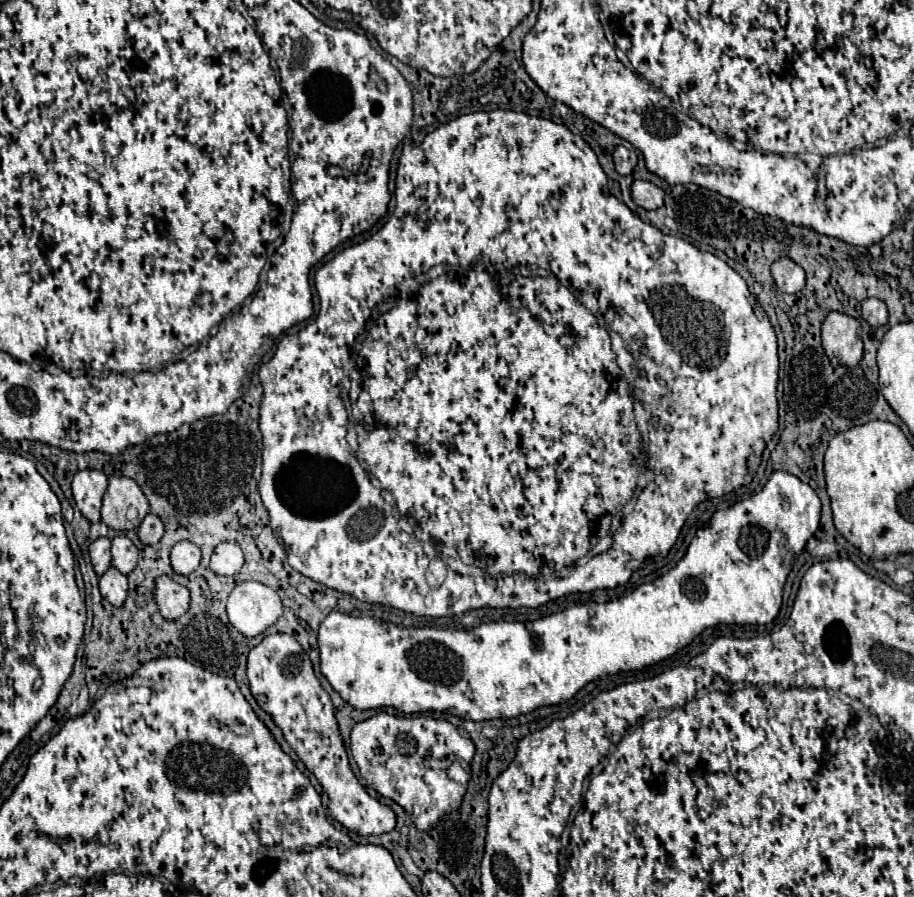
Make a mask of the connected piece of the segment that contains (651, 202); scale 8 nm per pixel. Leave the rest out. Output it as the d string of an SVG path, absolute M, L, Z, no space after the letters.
M634 180L632 198L638 206L642 206L646 210L656 210L656 208L664 206L664 190L646 180Z

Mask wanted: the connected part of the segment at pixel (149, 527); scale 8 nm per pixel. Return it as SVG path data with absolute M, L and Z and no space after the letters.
M146 514L146 518L142 520L140 528L138 528L138 538L142 540L142 544L158 544L164 536L164 522L160 516L156 514Z

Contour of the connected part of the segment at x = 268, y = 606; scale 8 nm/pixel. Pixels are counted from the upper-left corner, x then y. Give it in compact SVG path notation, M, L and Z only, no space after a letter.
M240 582L226 604L230 624L244 636L258 636L282 616L280 596L260 582Z

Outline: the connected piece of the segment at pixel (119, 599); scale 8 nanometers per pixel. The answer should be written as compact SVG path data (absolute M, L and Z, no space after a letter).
M108 568L100 576L100 594L114 606L122 606L128 594L128 580L124 574L120 574L116 568Z

